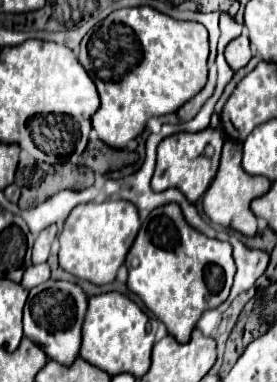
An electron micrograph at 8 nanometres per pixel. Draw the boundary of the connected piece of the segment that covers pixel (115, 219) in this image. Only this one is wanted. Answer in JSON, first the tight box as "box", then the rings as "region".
{"box":[58,200,140,284],"region":[[[108,200],[108,202],[88,202],[82,206],[76,206],[58,240],[60,240],[60,252],[58,252],[58,262],[60,266],[80,278],[80,280],[88,280],[92,284],[110,284],[116,278],[118,268],[124,264],[126,252],[130,250],[136,232],[140,228],[140,218],[138,218],[138,210],[134,204],[126,202],[126,200]]]}

